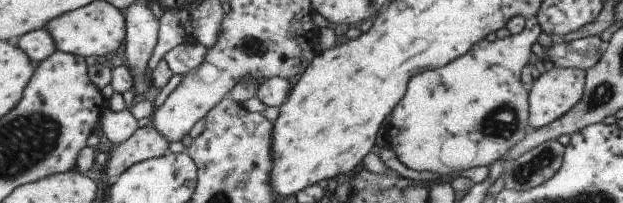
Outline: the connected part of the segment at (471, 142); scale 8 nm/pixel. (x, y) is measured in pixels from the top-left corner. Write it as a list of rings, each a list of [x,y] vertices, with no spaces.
[[[530,16],[518,34],[493,42],[482,39],[470,54],[453,60],[444,68],[428,70],[418,74],[418,78],[412,78],[406,98],[396,106],[396,120],[392,114],[391,147],[397,159],[418,172],[434,172],[445,178],[474,166],[488,167],[516,146],[524,138],[526,126],[526,90],[520,82],[520,70],[530,58],[530,48],[538,34],[538,21]]]

